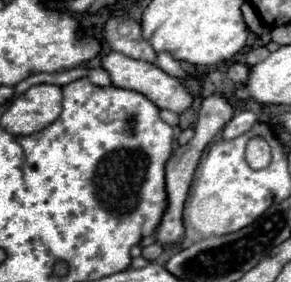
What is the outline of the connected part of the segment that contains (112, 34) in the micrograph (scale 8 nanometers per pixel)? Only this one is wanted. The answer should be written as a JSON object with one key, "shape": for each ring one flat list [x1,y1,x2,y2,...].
{"shape":[[122,16,110,18,104,26,104,38,112,46,112,50,122,52,130,58,146,62,156,60,156,52,150,46,150,42,142,36,142,26,136,20]]}

